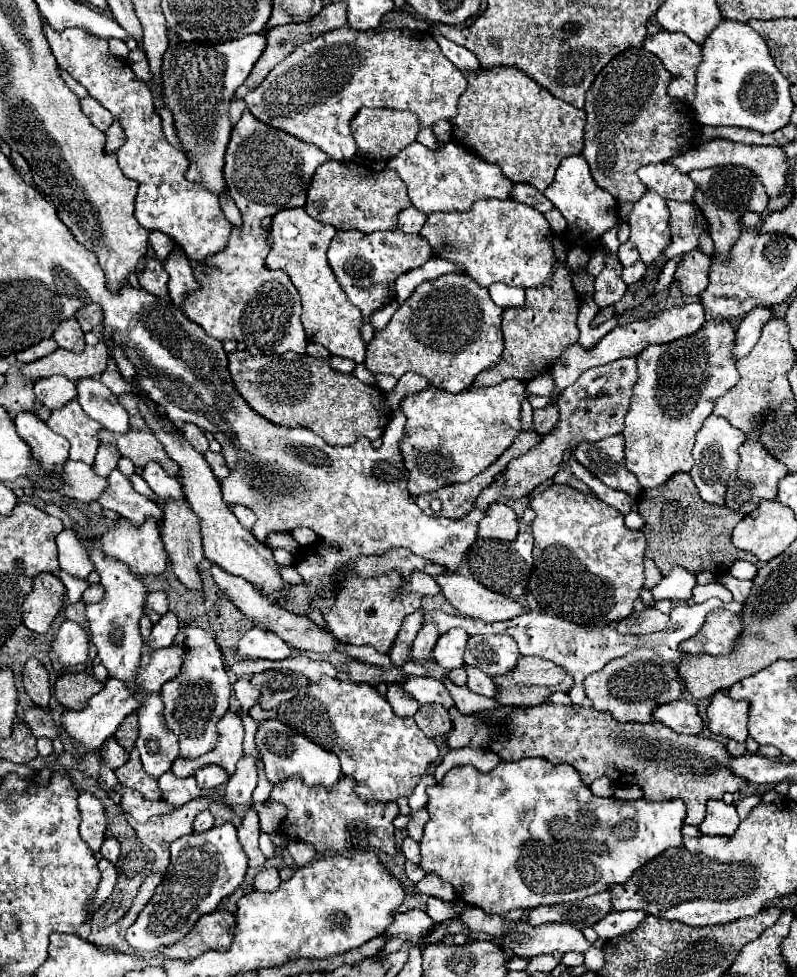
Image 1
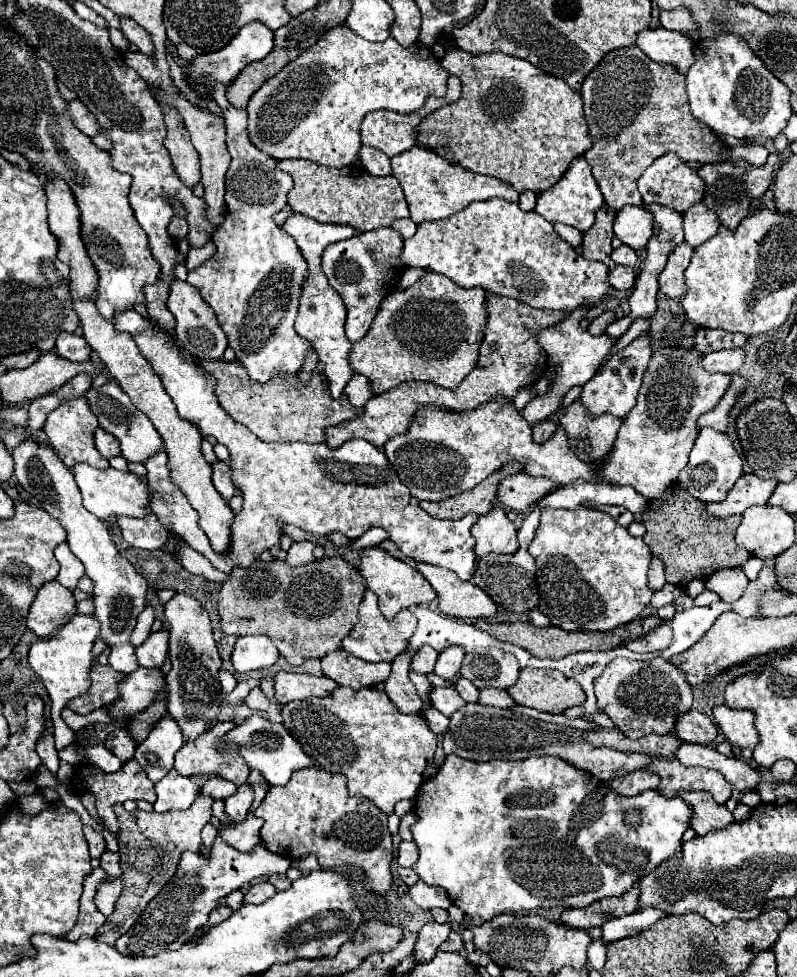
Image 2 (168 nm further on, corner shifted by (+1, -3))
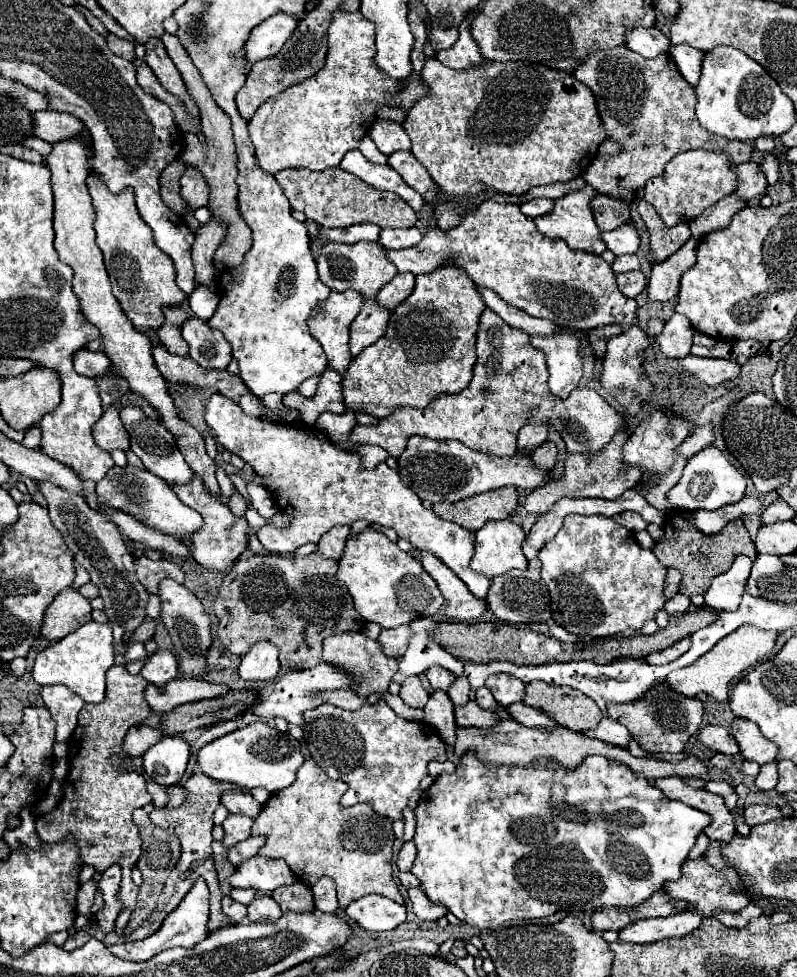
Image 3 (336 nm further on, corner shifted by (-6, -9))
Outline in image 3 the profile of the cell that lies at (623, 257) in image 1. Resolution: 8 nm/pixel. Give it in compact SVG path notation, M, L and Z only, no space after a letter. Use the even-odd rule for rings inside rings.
M620 255L612 263L612 269L614 269L614 273L626 273L626 271L640 269L640 257L638 255Z

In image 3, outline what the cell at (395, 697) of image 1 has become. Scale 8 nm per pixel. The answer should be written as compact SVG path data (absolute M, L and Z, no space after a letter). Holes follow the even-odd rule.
M408 677L404 683L402 683L402 689L400 689L400 697L406 705L410 707L424 707L430 693L420 685L420 679L418 677Z

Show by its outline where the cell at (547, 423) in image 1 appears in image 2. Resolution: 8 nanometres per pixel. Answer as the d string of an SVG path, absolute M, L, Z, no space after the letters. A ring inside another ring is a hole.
M551 419L533 425L533 441L535 441L535 443L547 441L547 439L555 433L555 429L557 429L557 425L555 425L555 421L551 421Z

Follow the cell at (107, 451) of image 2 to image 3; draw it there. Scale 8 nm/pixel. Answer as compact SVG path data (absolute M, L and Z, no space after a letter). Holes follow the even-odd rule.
M112 405L108 411L104 411L100 421L94 425L94 439L96 439L96 445L100 445L108 453L112 453L114 449L128 451L130 441L128 441L126 429L120 423L118 405Z

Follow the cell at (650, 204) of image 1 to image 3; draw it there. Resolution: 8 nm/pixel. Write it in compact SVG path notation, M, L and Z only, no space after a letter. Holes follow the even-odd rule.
M634 221L624 223L616 231L610 233L600 233L602 241L606 247L616 253L616 255L626 255L626 253L636 253L640 247L640 235L638 235L638 225Z

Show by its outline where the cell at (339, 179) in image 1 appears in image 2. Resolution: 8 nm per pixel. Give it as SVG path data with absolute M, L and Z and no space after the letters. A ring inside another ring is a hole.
M283 159L279 161L279 169L289 173L293 179L287 205L295 213L313 217L319 223L339 223L351 225L357 231L371 231L379 227L391 227L395 219L409 217L405 195L395 177L373 177L357 165L329 169L305 159Z

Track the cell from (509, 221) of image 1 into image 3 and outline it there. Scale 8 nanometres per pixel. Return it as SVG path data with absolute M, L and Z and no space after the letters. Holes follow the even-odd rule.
M484 201L476 209L462 215L460 225L454 229L442 231L440 227L428 229L424 239L408 249L390 251L388 259L396 265L398 273L432 273L438 271L444 265L456 265L464 269L464 273L478 285L488 287L498 293L502 301L508 305L526 311L532 317L544 317L554 321L558 327L564 329L576 329L576 331L588 331L594 327L602 327L608 323L620 323L620 325L632 325L636 319L636 301L628 299L620 293L616 285L616 277L612 267L594 253L586 251L574 251L568 247L566 241L550 239L542 235L532 217L526 217L518 205L512 203L496 203L496 201Z

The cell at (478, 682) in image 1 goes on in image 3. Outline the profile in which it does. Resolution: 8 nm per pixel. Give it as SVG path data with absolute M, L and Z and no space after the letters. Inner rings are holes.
M512 703L506 707L508 715L524 727L554 727L556 721L550 719L544 711L528 707L526 703Z

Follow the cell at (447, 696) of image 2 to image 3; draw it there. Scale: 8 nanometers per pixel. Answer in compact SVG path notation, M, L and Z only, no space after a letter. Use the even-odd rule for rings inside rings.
M472 699L466 705L456 705L454 707L454 717L456 717L456 723L460 727L470 727L470 725L474 725L474 727L492 727L498 721L496 715L480 709L476 705L476 701L472 701Z

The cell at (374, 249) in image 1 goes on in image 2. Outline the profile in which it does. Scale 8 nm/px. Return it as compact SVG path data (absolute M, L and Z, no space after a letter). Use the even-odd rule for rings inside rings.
M389 227L389 229L365 231L341 243L331 243L323 251L321 269L329 279L329 285L345 301L345 307L347 307L345 333L351 343L365 337L373 317L379 311L379 303L383 301L383 297L387 297L397 289L397 283L405 271L403 263L399 261L401 249L403 249L403 239Z

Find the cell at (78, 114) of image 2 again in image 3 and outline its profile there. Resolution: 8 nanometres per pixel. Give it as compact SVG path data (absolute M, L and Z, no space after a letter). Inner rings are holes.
M50 109L34 113L34 135L44 141L58 143L58 139L70 139L84 131L84 123L72 113L60 113Z

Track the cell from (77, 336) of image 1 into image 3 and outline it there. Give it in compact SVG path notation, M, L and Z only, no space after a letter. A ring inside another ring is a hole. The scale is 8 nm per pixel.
M80 349L74 353L74 369L80 375L86 377L100 377L108 371L110 361L106 355L102 355L102 351L88 351L88 349Z

